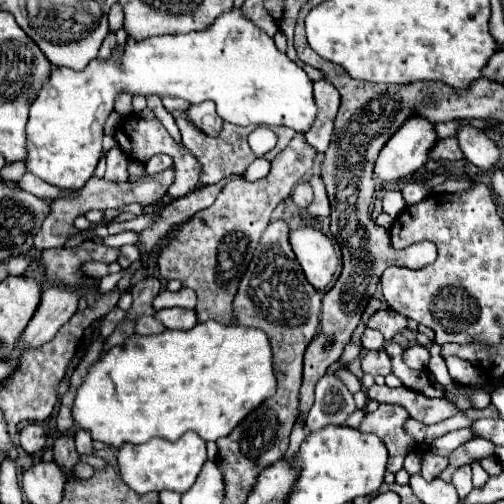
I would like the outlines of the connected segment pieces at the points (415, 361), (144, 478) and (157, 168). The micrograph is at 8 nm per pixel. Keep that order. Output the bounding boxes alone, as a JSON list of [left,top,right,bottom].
[[403,344,430,370],[117,432,205,494],[145,154,173,174]]

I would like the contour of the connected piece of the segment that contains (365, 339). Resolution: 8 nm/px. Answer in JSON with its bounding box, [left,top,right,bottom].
[361,328,385,350]

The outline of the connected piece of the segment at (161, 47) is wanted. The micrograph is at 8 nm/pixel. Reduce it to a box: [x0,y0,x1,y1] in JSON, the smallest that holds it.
[27,10,317,190]

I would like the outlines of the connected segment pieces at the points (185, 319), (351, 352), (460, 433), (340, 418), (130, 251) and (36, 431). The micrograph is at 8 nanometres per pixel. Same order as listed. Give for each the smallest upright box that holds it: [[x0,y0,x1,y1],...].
[[155,308,197,330],[340,341,362,365],[431,428,477,456],[305,372,357,432],[119,246,141,268],[19,424,47,454]]

